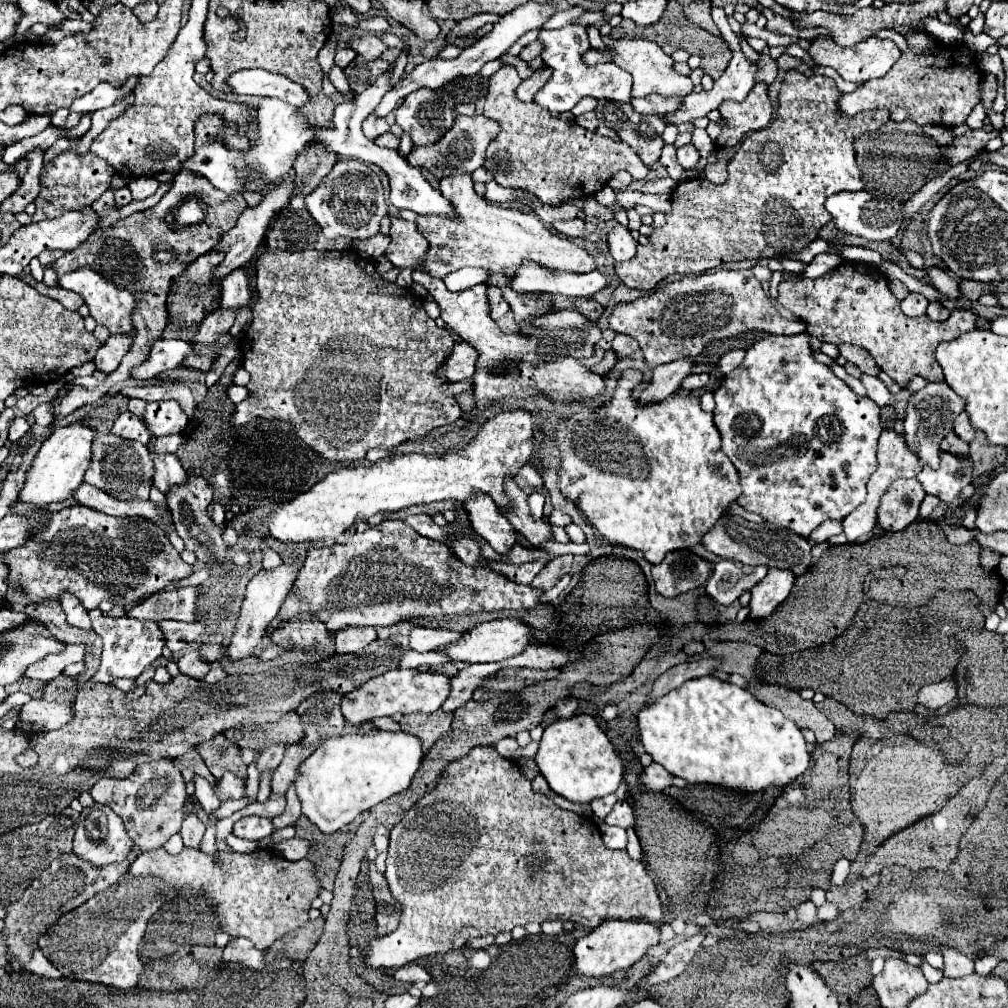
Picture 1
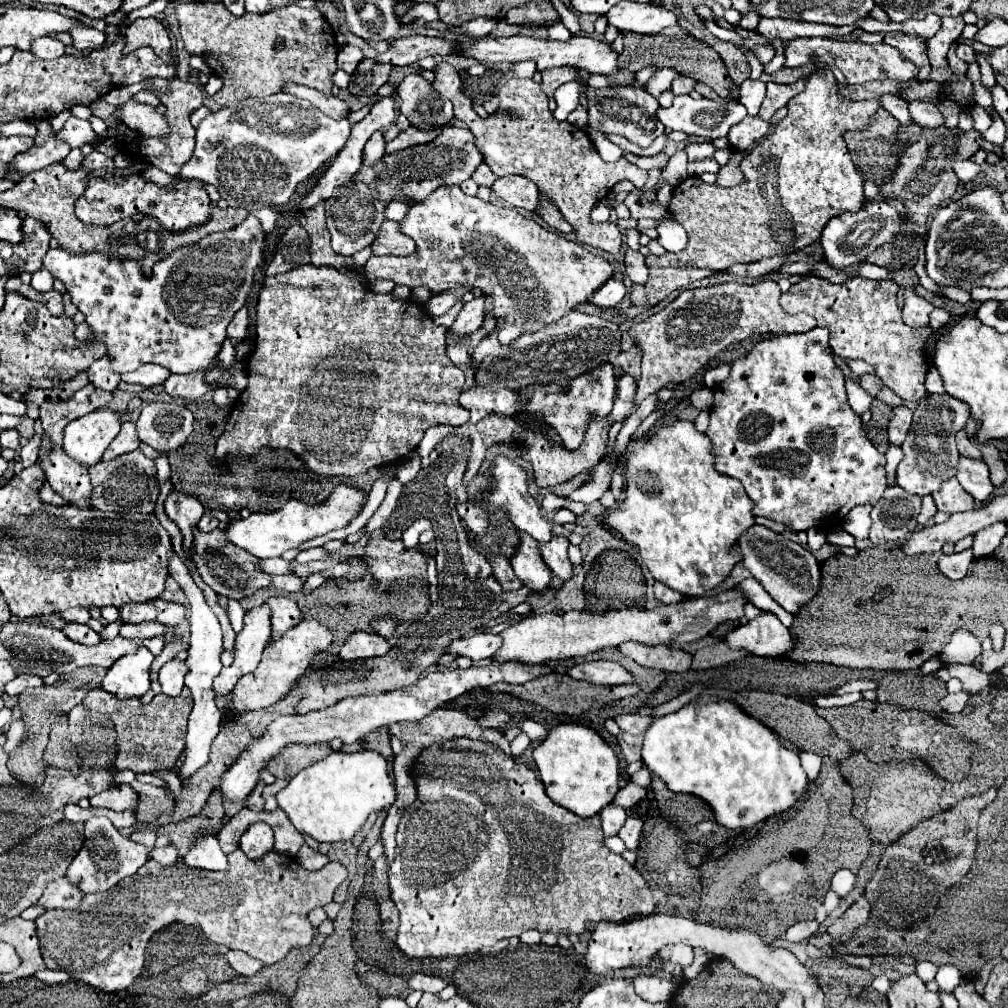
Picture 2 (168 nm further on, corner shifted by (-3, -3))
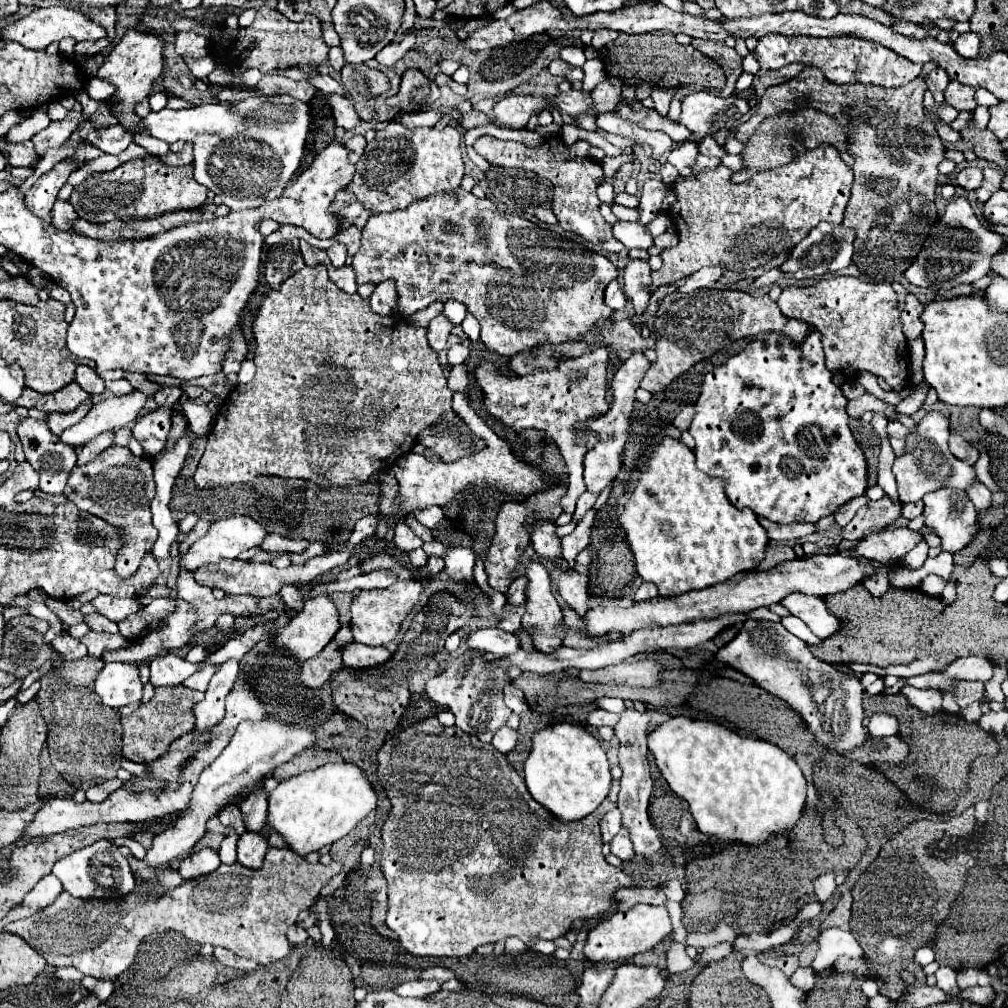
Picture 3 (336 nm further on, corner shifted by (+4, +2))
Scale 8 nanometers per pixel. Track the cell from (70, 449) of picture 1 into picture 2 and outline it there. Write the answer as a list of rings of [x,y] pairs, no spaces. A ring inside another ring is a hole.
[[[109,408],[85,414],[65,426],[63,450],[83,466],[93,466],[101,460],[109,442],[119,434],[119,412]]]

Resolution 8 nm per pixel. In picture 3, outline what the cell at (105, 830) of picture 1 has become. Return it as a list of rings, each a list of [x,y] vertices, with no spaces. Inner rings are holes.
[[[102,839],[90,847],[84,847],[80,851],[74,851],[60,859],[52,873],[62,881],[62,887],[72,897],[80,899],[114,899],[120,901],[136,891],[136,883],[132,877],[132,869],[128,861],[120,855],[118,847],[110,845],[110,841]]]

